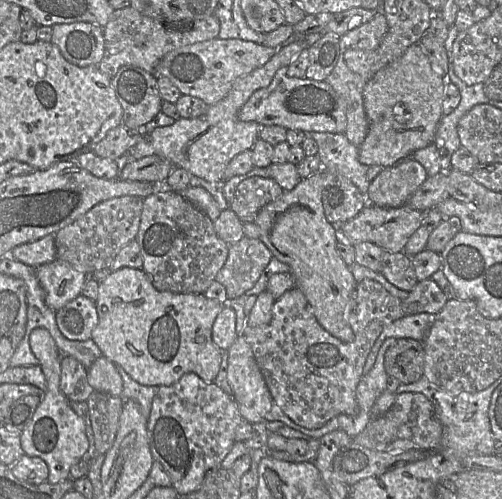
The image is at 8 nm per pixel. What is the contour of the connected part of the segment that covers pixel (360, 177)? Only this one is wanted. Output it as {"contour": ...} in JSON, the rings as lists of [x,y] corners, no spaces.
{"contour":[[[305,132],[318,145],[318,156],[322,170],[344,176],[366,196],[370,181],[367,178],[369,166],[359,161],[359,148],[352,144],[344,133]]]}

